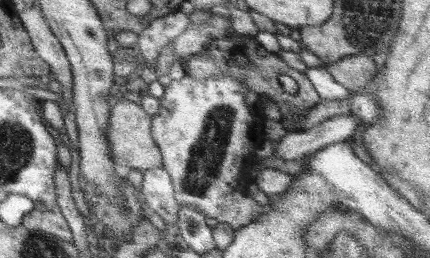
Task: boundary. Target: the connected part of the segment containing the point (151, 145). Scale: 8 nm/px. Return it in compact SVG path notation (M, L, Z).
M126 99L113 106L109 141L113 143L114 162L138 168L143 172L165 166L165 156L153 135L153 122L154 115L148 114L136 101Z

